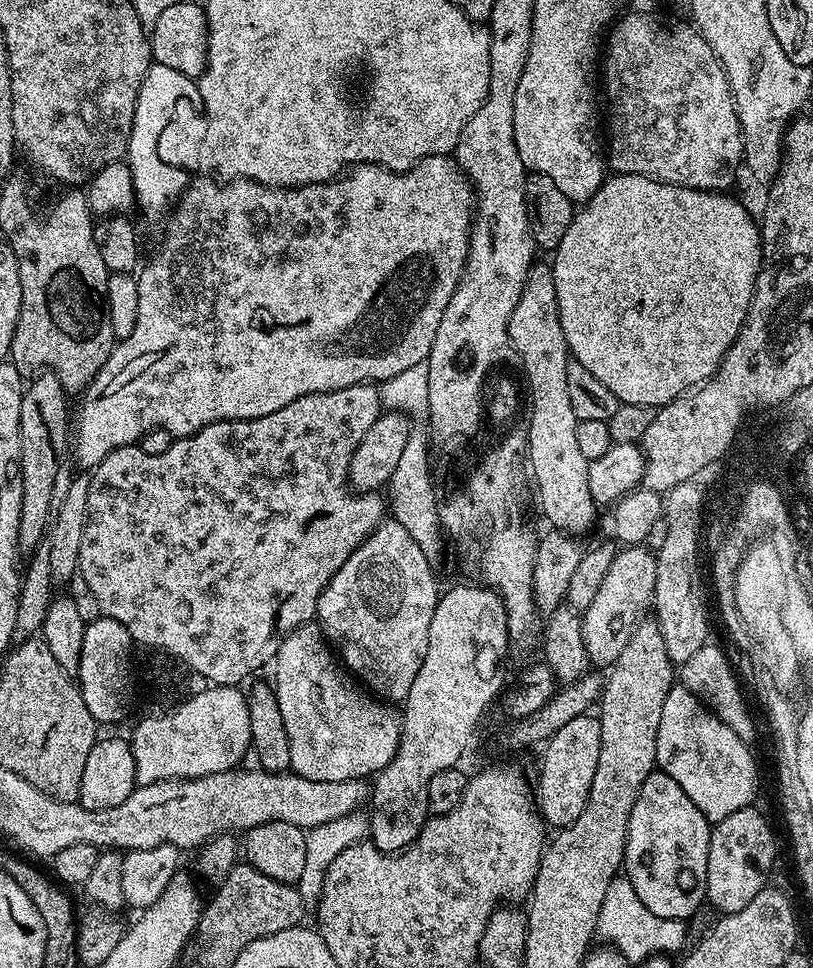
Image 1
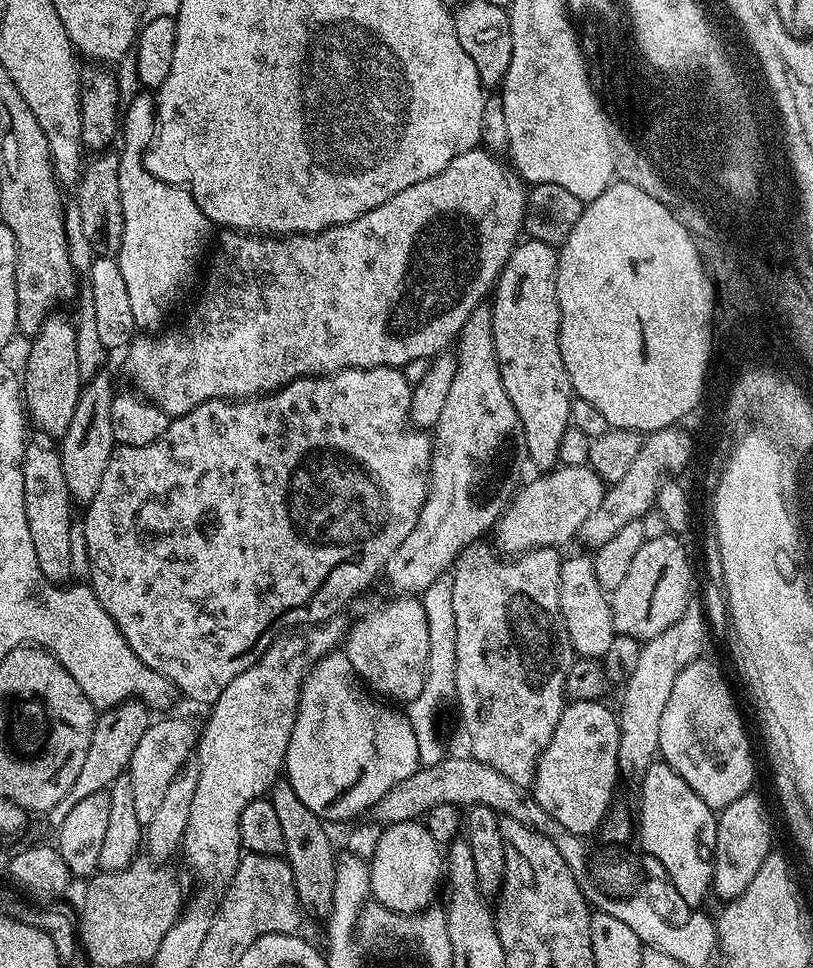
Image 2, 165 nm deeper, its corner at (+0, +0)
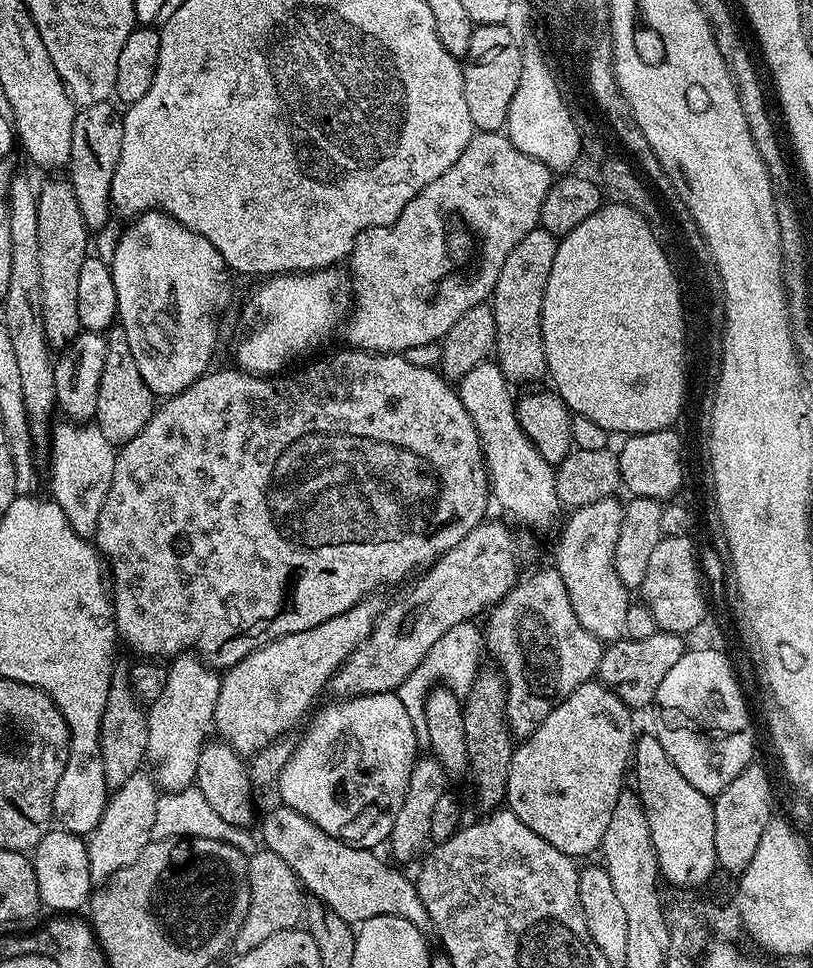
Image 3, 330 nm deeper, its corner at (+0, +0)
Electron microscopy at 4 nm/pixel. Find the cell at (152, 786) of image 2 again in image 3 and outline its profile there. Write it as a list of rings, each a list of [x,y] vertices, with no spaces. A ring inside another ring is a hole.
[[[143,771],[136,772],[130,782],[109,795],[102,818],[90,833],[87,845],[93,881],[107,882],[114,874],[118,874],[118,870],[130,866],[130,862],[134,862],[134,858],[138,858],[138,854],[142,854],[142,850],[146,850],[146,846],[153,841],[151,831],[154,828],[158,789],[155,779],[151,775],[144,775]]]

